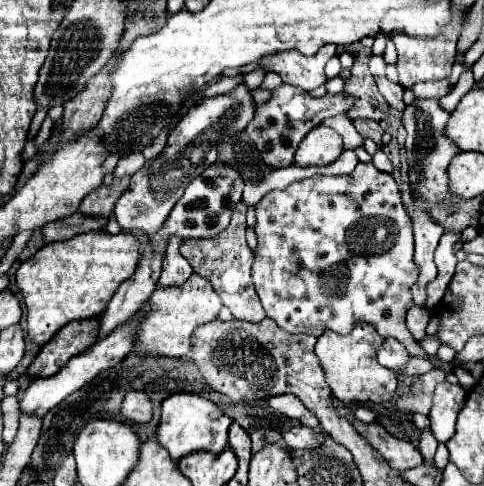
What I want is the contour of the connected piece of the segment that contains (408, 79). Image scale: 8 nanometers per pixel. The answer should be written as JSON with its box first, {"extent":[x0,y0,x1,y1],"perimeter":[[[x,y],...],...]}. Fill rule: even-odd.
{"extent":[392,28,460,88],"perimeter":[[[448,28],[442,36],[432,40],[416,40],[404,34],[392,38],[398,50],[398,74],[404,88],[426,82],[426,80],[444,80],[450,74],[456,54],[456,42],[460,32]]]}

